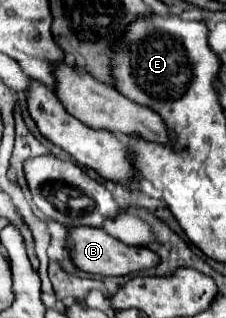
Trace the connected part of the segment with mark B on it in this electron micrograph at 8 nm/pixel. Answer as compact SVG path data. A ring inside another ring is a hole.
M74 226L68 228L68 234L72 238L72 264L86 272L86 274L100 274L100 276L128 276L132 272L138 272L142 268L150 268L158 262L158 256L140 246L130 246L124 244L110 234L106 234L102 228L88 228L88 226Z

